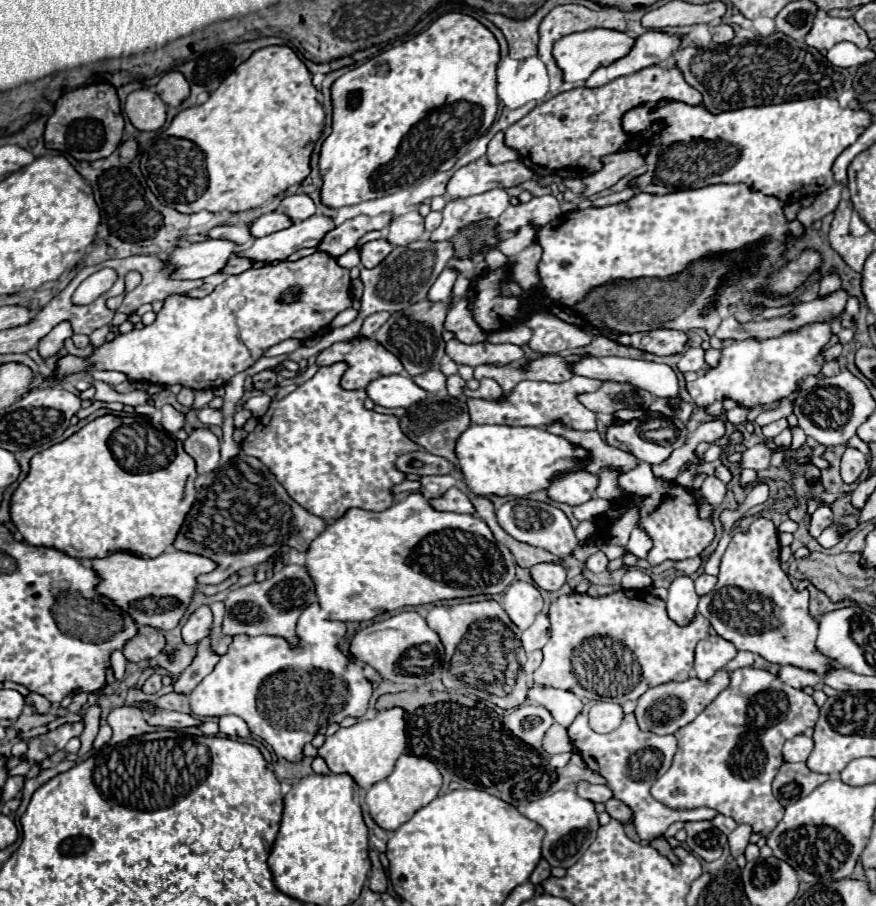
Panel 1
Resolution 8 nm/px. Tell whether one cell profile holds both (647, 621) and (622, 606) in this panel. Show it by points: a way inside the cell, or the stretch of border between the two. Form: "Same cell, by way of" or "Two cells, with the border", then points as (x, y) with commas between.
Same cell, by way of (633, 618)

